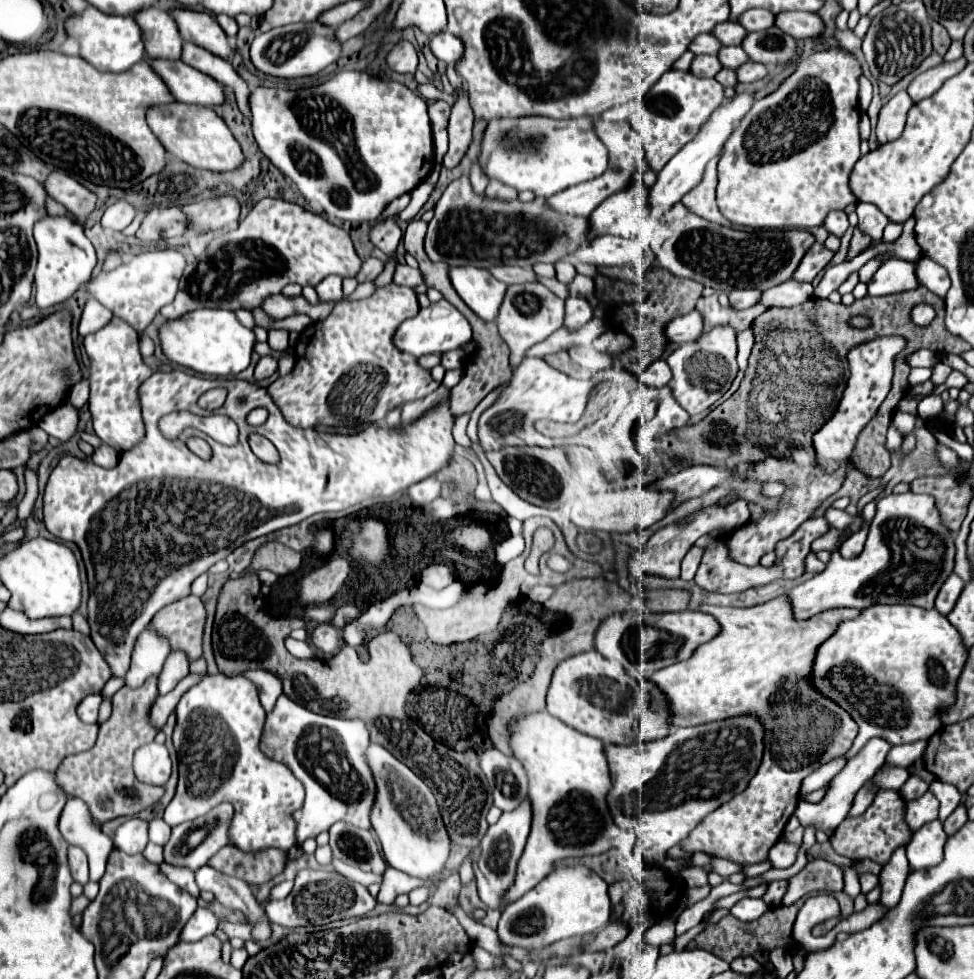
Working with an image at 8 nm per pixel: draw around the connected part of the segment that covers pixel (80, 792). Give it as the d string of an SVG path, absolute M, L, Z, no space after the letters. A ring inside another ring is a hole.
M149 678L137 690L123 686L113 696L111 718L99 726L99 738L95 746L75 756L67 756L55 774L57 784L61 786L61 790L65 790L67 796L81 796L81 800L89 806L95 826L103 826L105 822L119 816L135 816L163 796L163 788L139 782L131 766L133 752L139 746L149 744L157 734L157 730L149 724L149 706L155 698L157 678Z

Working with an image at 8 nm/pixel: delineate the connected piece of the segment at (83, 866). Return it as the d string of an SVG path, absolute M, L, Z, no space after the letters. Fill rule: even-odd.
M69 846L69 868L73 874L73 882L79 882L81 886L85 886L89 882L89 866L87 866L87 856L81 848L77 846Z

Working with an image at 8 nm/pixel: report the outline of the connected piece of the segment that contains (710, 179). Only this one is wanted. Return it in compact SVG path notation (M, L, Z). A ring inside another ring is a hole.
M715 156L707 168L705 168L705 174L703 174L703 180L693 188L689 190L681 202L685 208L689 208L693 214L713 222L713 224L723 224L723 226L729 226L729 222L725 222L725 218L721 216L717 204L715 204L715 186L717 186L717 160L719 156Z

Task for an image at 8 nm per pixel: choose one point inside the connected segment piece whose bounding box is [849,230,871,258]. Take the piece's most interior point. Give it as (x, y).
(859, 240)

